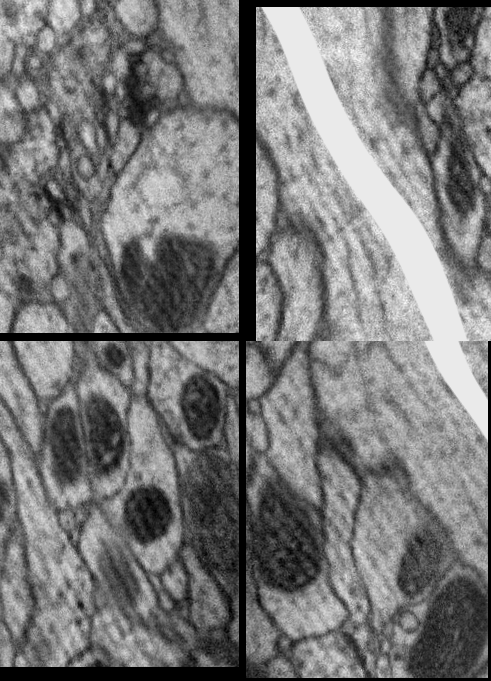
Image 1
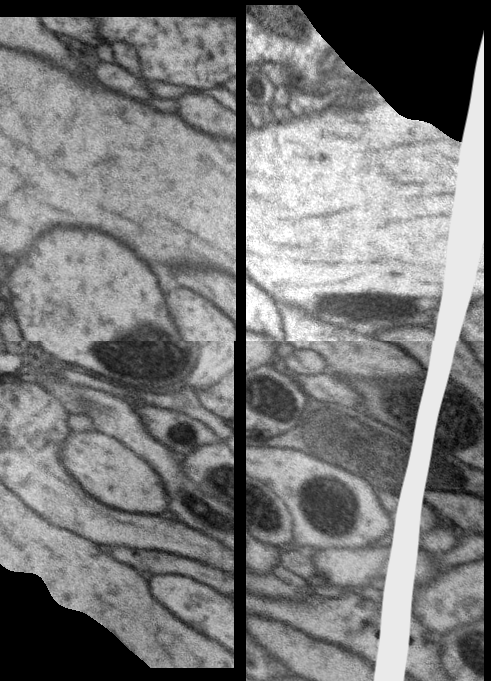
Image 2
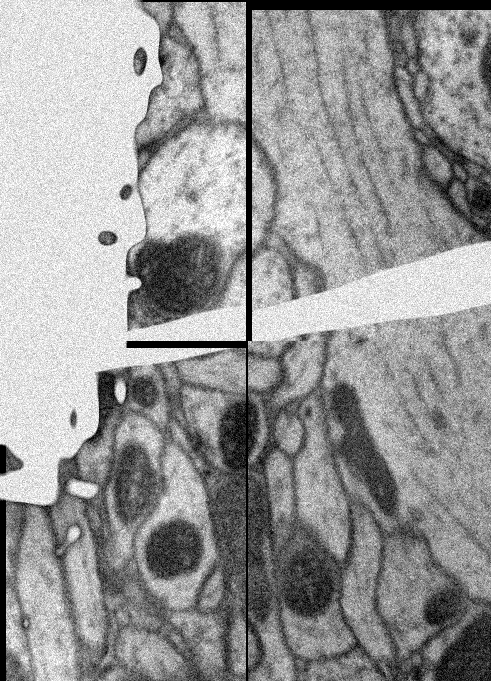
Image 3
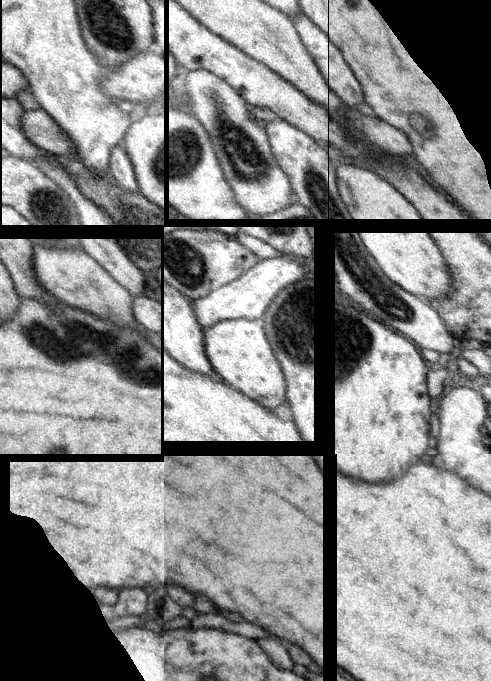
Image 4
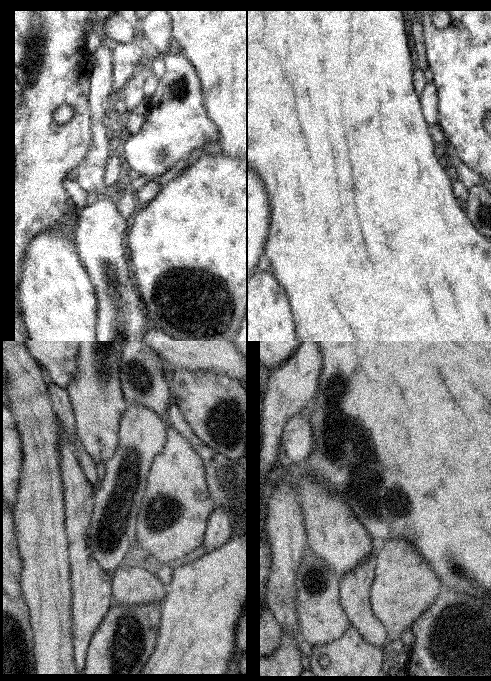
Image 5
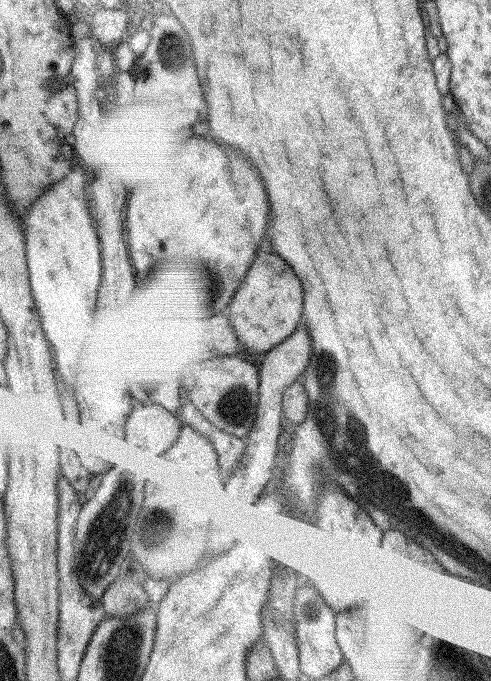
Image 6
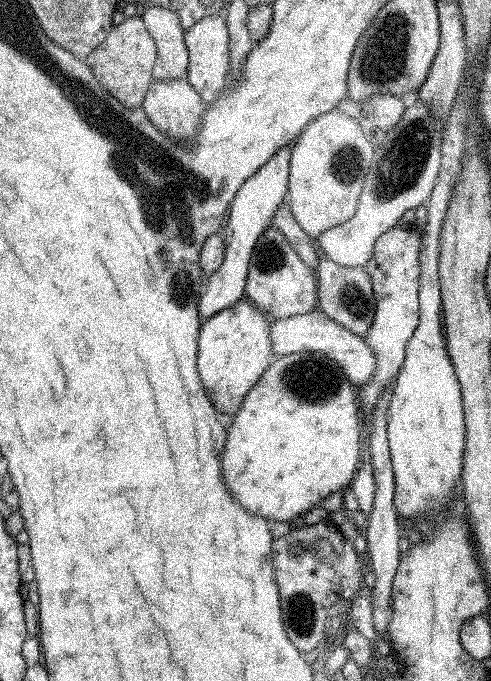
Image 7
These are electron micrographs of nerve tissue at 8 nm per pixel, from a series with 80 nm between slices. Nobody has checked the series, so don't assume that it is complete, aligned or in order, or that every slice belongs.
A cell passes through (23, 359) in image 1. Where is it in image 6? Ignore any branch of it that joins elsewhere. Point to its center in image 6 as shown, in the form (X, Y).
(65, 252)

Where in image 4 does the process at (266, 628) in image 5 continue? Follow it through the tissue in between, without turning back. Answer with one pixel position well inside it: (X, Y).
(42, 132)

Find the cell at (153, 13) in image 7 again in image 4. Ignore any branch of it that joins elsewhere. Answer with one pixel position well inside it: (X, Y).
(11, 246)

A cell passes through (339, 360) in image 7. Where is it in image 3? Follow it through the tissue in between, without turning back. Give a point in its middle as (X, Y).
(230, 370)

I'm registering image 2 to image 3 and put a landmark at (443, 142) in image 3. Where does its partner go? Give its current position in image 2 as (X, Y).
(192, 86)

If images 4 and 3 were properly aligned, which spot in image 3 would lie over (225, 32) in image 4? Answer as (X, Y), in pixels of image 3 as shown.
(67, 608)

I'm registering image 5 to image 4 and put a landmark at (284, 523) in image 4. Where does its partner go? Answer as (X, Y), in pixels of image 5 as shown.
(337, 192)

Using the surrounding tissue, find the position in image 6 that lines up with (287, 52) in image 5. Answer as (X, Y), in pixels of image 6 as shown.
(287, 42)

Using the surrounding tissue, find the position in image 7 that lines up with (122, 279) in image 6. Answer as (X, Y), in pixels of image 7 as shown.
(367, 394)

